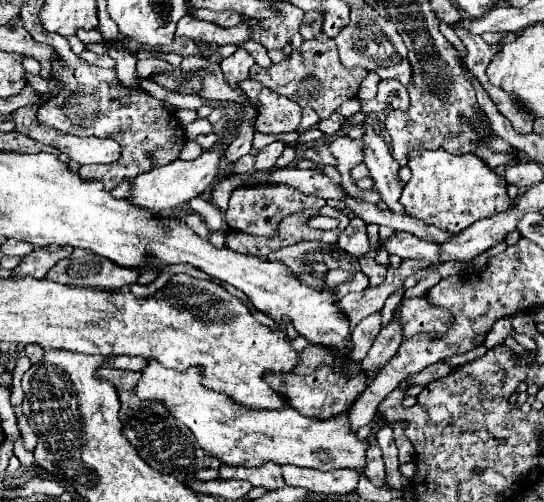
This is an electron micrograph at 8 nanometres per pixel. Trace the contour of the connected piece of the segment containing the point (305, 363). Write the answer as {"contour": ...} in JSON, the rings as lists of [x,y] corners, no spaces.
{"contour":[[[310,345],[300,353],[300,363],[296,365],[296,369],[286,375],[286,377],[276,377],[276,375],[268,375],[270,385],[280,391],[288,403],[308,415],[308,417],[316,417],[316,419],[328,419],[340,413],[346,413],[350,409],[350,405],[360,397],[360,393],[368,387],[368,379],[364,377],[364,371],[360,367],[360,363],[348,361],[344,367],[340,367],[336,371],[334,365],[334,355],[328,353],[326,347],[318,347]]]}

